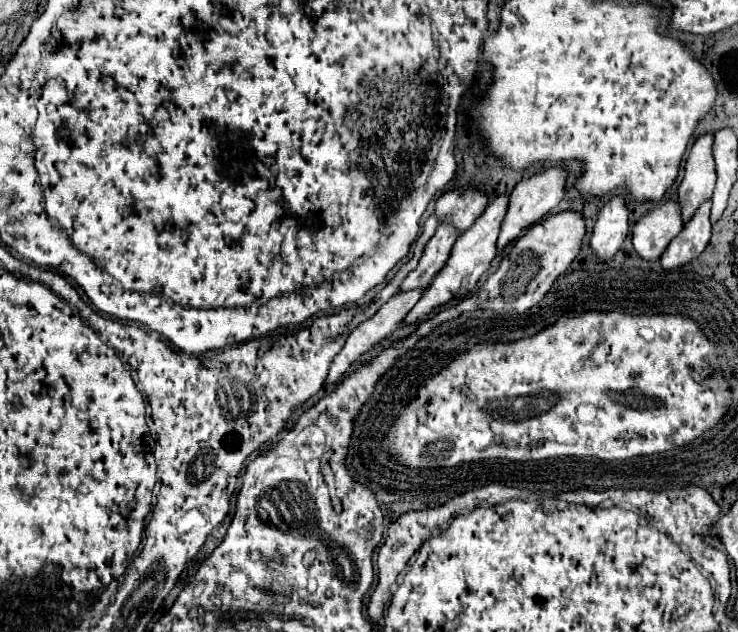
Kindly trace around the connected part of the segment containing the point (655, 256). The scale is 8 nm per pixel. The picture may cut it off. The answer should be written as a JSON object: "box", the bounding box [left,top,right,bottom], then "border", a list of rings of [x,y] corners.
{"box":[634,201,682,263],"border":[[[676,201],[658,203],[634,227],[634,249],[642,261],[654,263],[662,257],[670,241],[682,231],[682,219]]]}

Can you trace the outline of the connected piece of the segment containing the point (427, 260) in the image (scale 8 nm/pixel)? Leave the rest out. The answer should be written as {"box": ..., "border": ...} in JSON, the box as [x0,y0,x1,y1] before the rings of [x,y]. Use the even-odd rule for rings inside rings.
{"box":[400,223,458,293],"border":[[[440,223],[434,237],[428,241],[418,267],[402,281],[400,291],[406,293],[414,289],[428,289],[436,273],[446,265],[456,237],[458,235],[456,231],[452,231],[452,227],[444,227],[444,223]]]}

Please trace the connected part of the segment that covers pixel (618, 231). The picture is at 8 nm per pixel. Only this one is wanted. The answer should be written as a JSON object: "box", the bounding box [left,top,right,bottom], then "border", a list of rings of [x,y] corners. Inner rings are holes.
{"box":[590,197,628,263],"border":[[[614,197],[598,213],[598,221],[592,231],[590,251],[596,257],[596,261],[604,263],[612,259],[622,247],[626,235],[628,235],[628,209],[622,197]]]}

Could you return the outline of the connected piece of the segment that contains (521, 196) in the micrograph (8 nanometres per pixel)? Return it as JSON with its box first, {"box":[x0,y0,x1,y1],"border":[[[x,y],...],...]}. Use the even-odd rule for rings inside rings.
{"box":[498,167,566,251],"border":[[[550,167],[544,173],[532,175],[530,179],[522,179],[514,187],[514,191],[510,193],[510,205],[508,205],[508,213],[502,221],[502,229],[500,229],[500,237],[498,237],[498,249],[502,251],[514,239],[522,237],[526,233],[526,229],[536,225],[546,213],[550,213],[562,201],[564,185],[566,185],[566,173],[562,167]]]}

